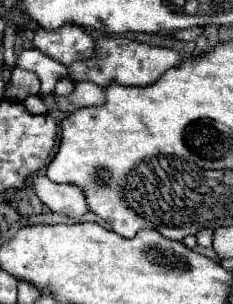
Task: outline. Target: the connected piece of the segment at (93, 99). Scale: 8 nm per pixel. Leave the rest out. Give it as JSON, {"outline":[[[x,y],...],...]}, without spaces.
{"outline":[[[77,82],[75,92],[71,96],[67,96],[67,98],[55,96],[55,102],[61,110],[73,112],[83,106],[103,106],[107,100],[105,100],[105,92],[101,86],[97,86],[93,82]]]}

